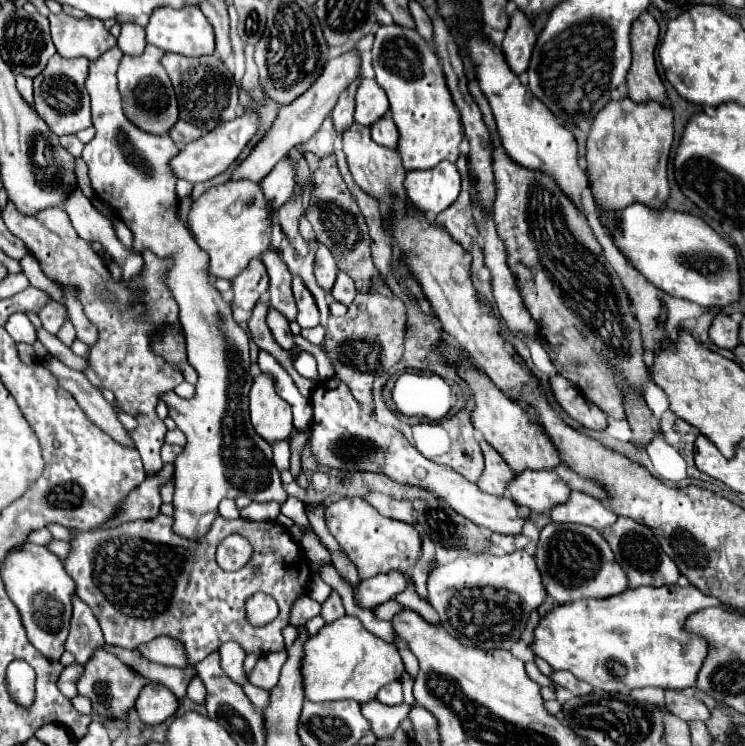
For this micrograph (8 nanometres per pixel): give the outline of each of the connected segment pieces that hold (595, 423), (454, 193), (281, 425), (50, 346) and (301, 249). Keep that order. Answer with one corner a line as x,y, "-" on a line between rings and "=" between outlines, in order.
553,375
551,387
553,387
553,393
555,393
559,405
575,421
579,421
587,429
595,429
595,431
601,431
607,427
607,415
595,403
589,403
589,399
585,399
585,395
569,379
565,379
561,375
=
445,161
429,171
409,171
405,191
417,209
441,213
459,197
461,177
457,167
=
259,373
253,381
249,391
249,411
255,431
267,443
289,439
293,431
291,407
277,395
277,391
273,391
273,379
265,373
=
37,329
37,339
47,347
47,351
49,351
53,357
57,357
59,361
63,361
67,367
77,369
77,371
83,371
83,369
85,369
87,361
81,359
81,357
77,357
77,355
73,355
71,349
69,349
65,343
61,343
57,337
49,335
45,329
=
297,185
291,201
279,209
279,225
281,225
287,241
295,247
295,253
305,257
309,253
309,249
307,249
307,241
299,235
299,219
305,215
305,211
309,207
309,191
305,191
305,193
301,193
301,191
303,189

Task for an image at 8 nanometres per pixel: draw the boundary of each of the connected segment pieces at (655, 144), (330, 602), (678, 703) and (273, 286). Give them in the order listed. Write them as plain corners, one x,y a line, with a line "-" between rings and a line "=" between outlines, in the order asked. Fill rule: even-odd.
629,97
609,101
593,119
587,137
587,171
591,179
591,193
601,213
603,225
609,229
617,221
613,213
625,209
629,203
647,203
661,209
669,197
667,161
673,143
673,109
657,101
633,103
=
333,591
331,597
323,603
323,609
321,609
321,617
325,619
325,623
333,623
335,619
343,617
345,615
345,609
343,609
343,603
341,603
341,597
=
665,691
665,707
683,721
709,719
709,709
697,697
685,697
681,691
=
269,251
263,257
263,263
267,267
267,273
271,277
269,283
269,303
273,309
277,309
281,315
285,315
285,319
291,323
297,317
297,307
295,307
295,299
291,293
291,273
285,265
285,261
281,259
281,255
277,251

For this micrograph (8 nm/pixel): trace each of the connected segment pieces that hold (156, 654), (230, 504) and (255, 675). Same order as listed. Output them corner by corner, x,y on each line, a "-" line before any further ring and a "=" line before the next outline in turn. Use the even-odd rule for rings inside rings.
157,637
149,643
137,645
137,651
147,657
149,661
161,663
161,665
173,665
173,667
187,667
187,657
183,651
183,645
171,637
=
229,499
221,501
221,505
219,505
219,515
221,515
223,519
237,519
237,517
239,517
239,511
237,511
237,507
235,507
235,501
229,501
=
281,650
278,652
265,655
265,659
259,659
257,665
253,667
253,671
249,673
247,681
255,687
261,687
265,691
271,691
277,685
280,671
287,659
287,651

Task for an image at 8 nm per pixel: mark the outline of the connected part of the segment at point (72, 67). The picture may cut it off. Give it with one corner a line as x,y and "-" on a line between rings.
53,55
49,59
49,65
45,67
45,71
33,79
33,83
35,83
35,109
55,135
71,135
71,133
77,133
81,129
91,127
89,93
85,89
87,73
89,73
89,61
85,57
63,59
59,55

